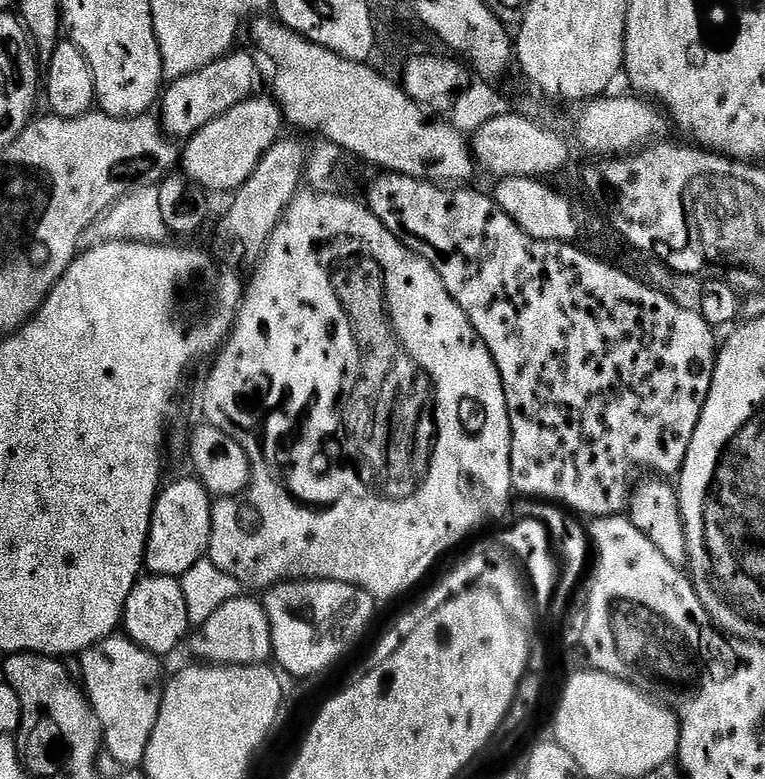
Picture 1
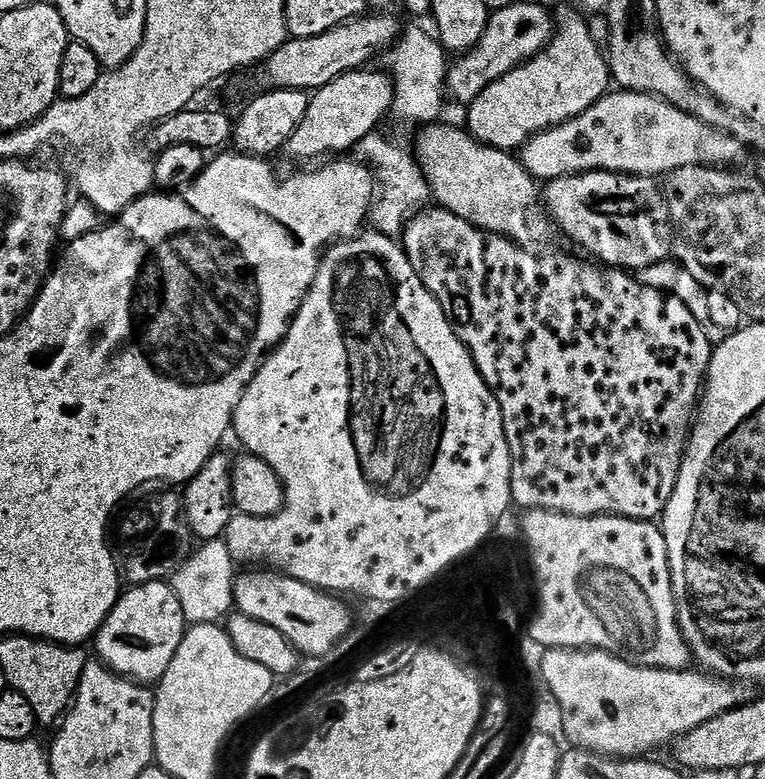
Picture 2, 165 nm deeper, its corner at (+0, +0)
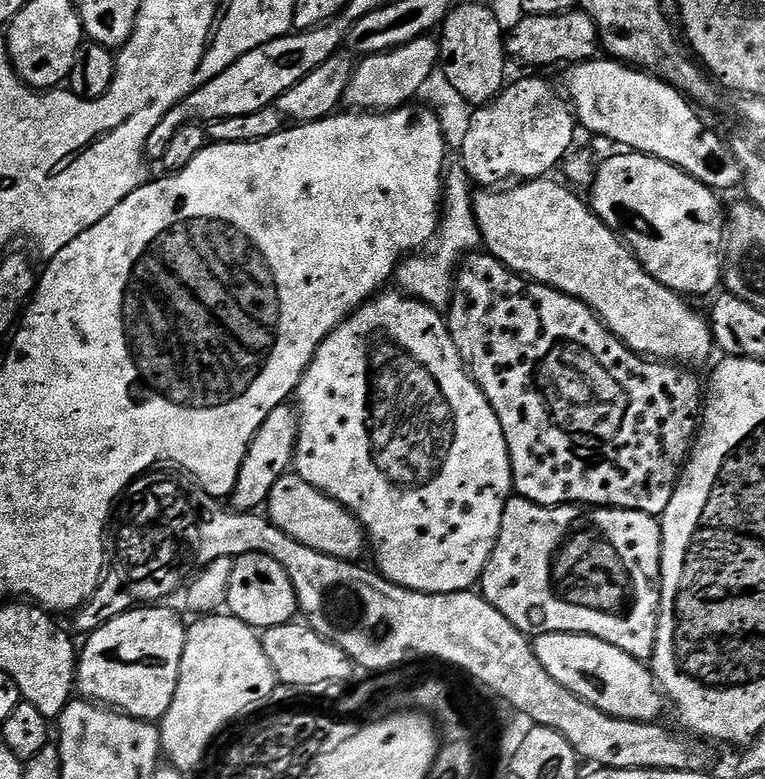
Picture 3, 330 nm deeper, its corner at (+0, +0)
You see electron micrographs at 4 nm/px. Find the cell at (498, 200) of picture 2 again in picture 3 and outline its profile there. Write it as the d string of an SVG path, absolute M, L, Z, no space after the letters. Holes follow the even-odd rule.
M541 178L539 180L525 180L523 182L513 183L511 186L501 187L499 190L480 190L473 195L472 206L474 208L474 218L478 224L480 231L480 239L483 247L486 249L487 255L492 256L498 262L516 272L519 276L523 276L535 283L545 284L554 290L558 290L567 296L573 296L582 301L598 319L607 326L609 332L623 342L632 352L636 352L639 356L651 358L657 362L671 362L677 366L696 366L692 364L704 364L708 360L708 355L714 352L714 341L712 339L712 330L707 319L704 320L691 308L689 301L681 296L678 292L672 292L666 286L662 286L662 282L658 282L649 274L643 266L636 260L634 253L629 250L627 244L620 239L616 233L611 232L598 217L587 203L584 204L575 196L573 189L567 183L561 182L559 179Z

